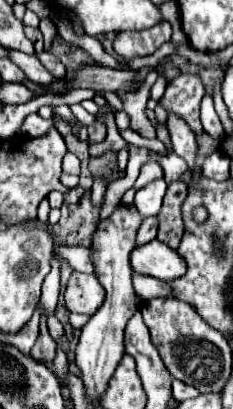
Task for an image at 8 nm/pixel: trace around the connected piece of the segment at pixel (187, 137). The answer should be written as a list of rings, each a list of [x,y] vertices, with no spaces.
[[[168,113],[168,131],[170,131],[174,153],[180,155],[192,167],[196,161],[194,133],[186,125],[186,121],[182,121],[180,117],[174,117],[174,113]]]

